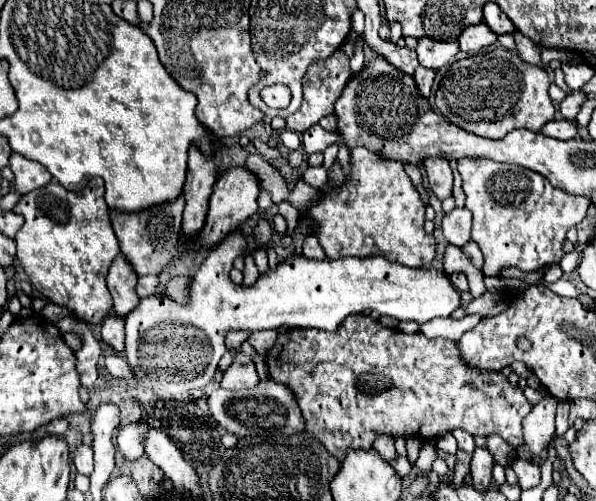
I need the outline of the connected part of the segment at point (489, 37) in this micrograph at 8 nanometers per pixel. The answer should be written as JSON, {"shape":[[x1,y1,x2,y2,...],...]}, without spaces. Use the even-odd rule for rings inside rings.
{"shape":[[477,23,477,25,469,25,461,37,459,37,459,45,461,51,471,53,471,51,479,51,481,47,493,45,497,41,497,35,489,29,487,23]]}

